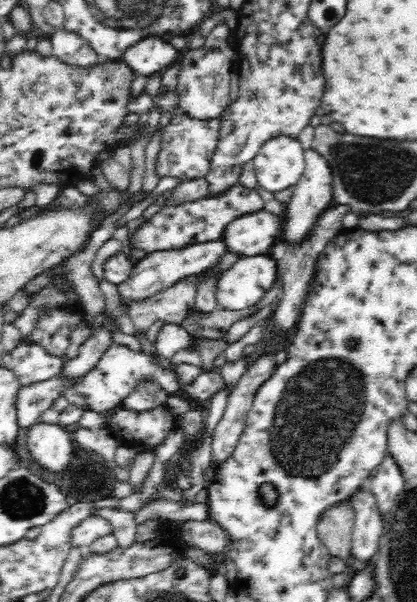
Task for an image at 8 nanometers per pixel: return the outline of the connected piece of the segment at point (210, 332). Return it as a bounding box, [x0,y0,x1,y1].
[178,282,282,339]

